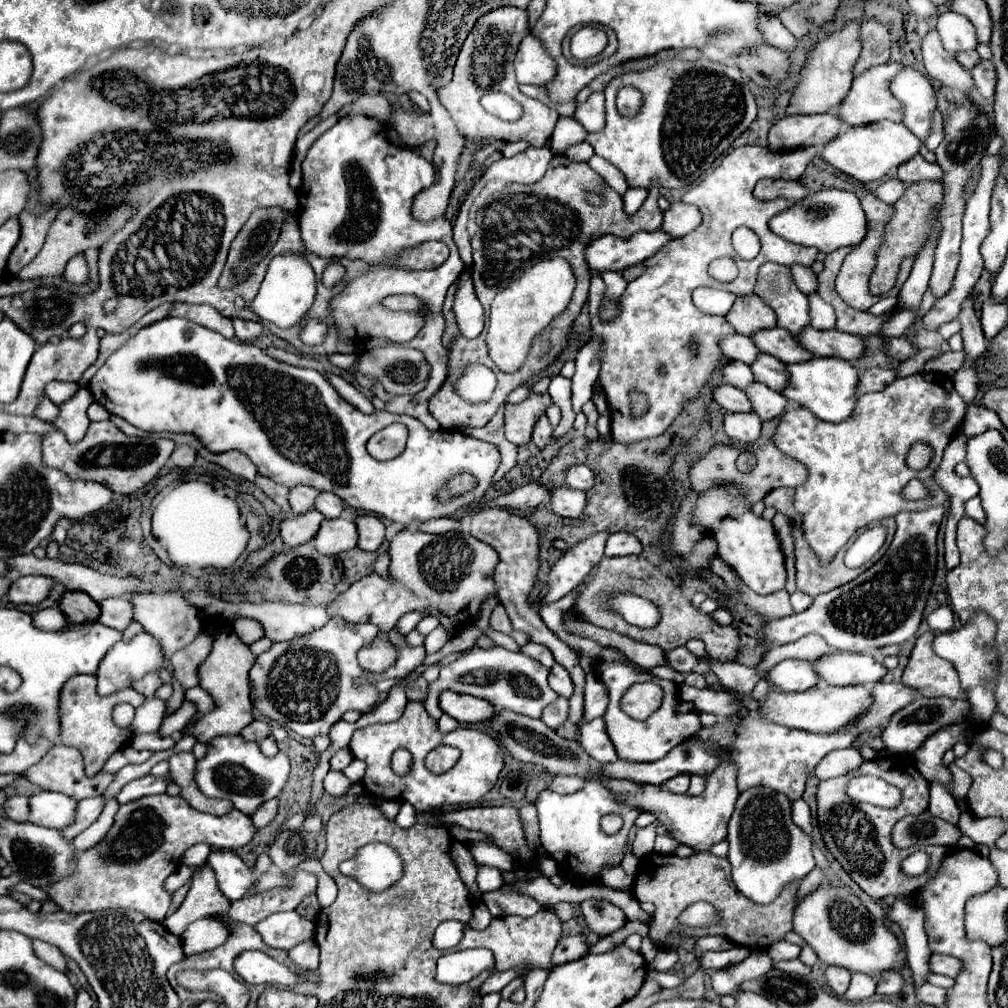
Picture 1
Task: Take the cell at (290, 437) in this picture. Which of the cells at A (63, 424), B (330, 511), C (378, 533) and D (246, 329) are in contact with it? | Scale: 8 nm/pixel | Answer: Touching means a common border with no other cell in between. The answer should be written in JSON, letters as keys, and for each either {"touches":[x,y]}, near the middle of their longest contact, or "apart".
{"A":{"touches":[91,393]},"B":{"touches":[335,494]},"C":{"touches":[377,515]},"D":{"touches":[242,340]}}

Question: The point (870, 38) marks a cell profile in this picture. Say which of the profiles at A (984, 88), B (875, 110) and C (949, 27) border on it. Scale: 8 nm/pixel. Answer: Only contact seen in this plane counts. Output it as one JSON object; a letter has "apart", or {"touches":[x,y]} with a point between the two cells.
{"A":"apart","B":{"touches":[871,67]},"C":"apart"}

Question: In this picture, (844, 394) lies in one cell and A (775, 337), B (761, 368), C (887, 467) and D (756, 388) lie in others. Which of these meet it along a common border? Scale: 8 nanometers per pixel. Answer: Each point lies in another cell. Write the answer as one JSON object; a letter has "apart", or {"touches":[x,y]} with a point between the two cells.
{"A":{"touches":[799,361]},"B":{"touches":[788,377]},"C":{"touches":[824,419]},"D":{"touches":[785,397]}}

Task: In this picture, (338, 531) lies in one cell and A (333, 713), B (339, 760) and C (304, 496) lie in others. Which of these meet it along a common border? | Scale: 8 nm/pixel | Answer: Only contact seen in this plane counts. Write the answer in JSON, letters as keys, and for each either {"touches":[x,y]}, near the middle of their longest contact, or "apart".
{"A":"apart","B":"apart","C":"apart"}

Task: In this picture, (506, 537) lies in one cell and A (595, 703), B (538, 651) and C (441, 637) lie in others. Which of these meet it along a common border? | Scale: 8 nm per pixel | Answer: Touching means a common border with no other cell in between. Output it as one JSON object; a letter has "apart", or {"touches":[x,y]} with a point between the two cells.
{"A":{"touches":[583,697]},"B":{"touches":[546,647]},"C":"apart"}

